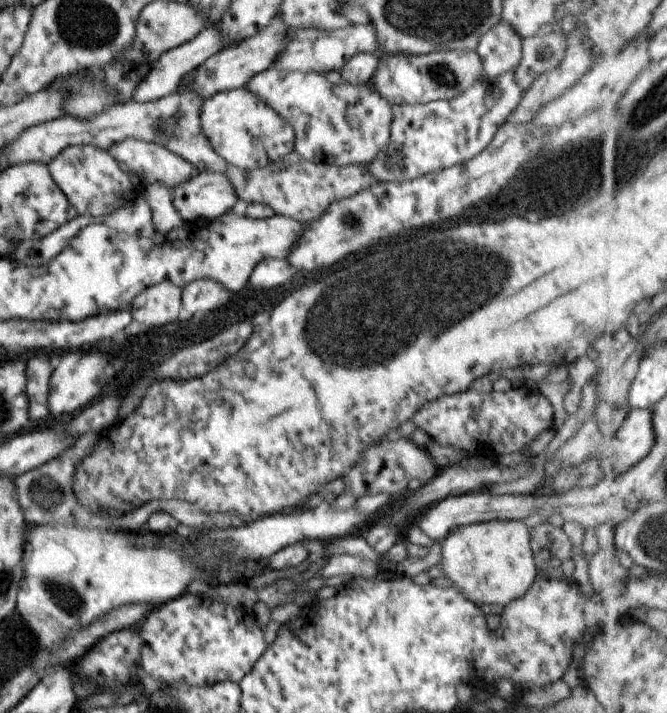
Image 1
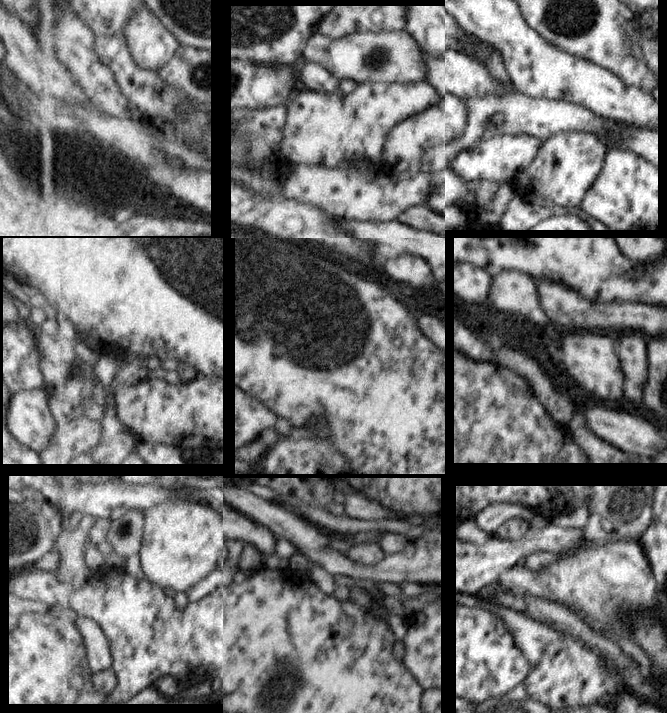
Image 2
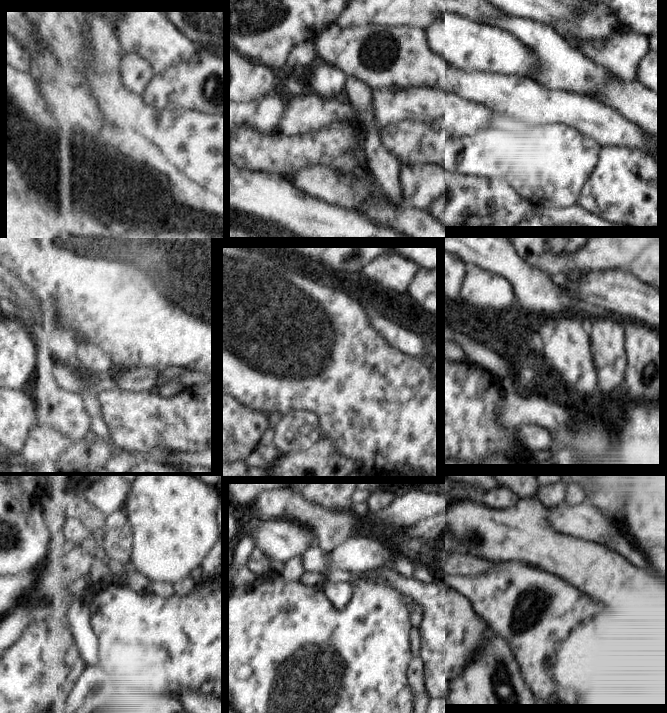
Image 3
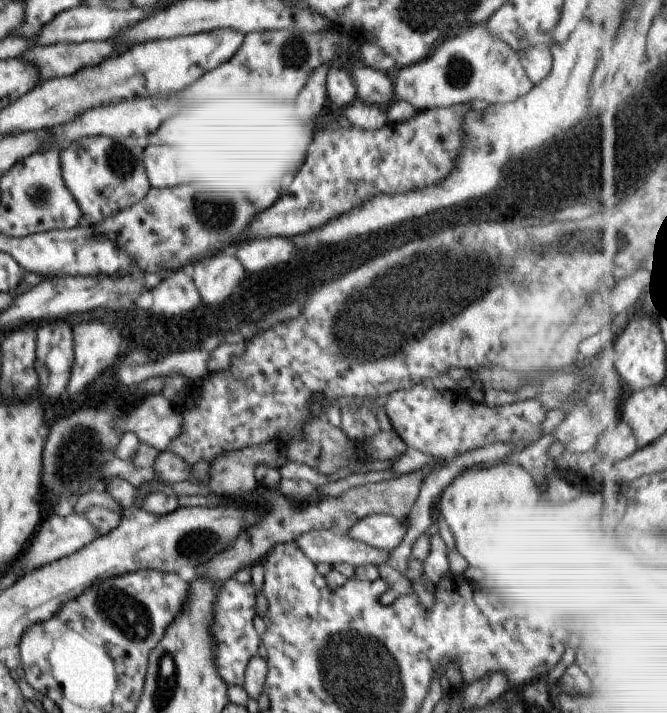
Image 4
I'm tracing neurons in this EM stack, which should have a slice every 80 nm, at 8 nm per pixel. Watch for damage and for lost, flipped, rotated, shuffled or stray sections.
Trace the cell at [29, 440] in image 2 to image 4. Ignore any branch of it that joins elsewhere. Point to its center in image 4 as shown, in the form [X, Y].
[651, 412]

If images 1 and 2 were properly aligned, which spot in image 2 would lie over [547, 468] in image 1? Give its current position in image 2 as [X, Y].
[121, 456]

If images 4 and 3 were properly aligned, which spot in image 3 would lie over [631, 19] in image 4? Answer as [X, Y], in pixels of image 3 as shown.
[42, 30]

